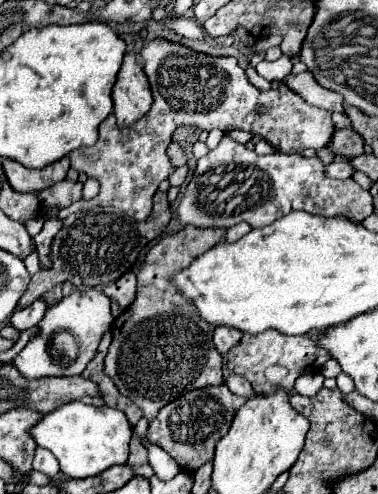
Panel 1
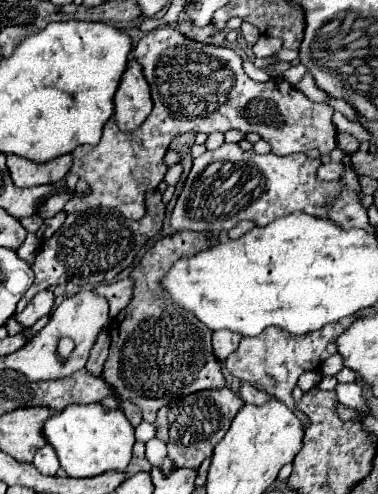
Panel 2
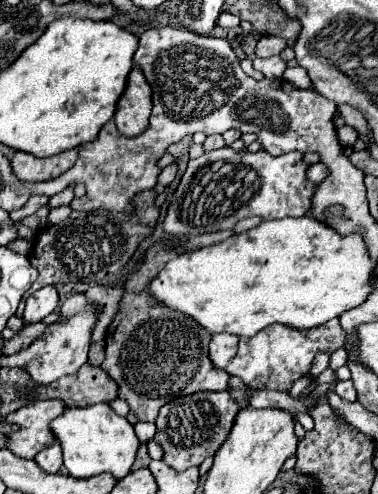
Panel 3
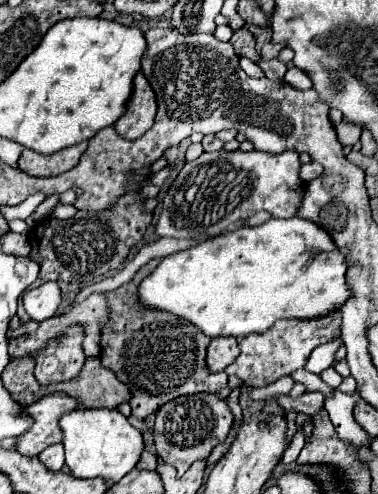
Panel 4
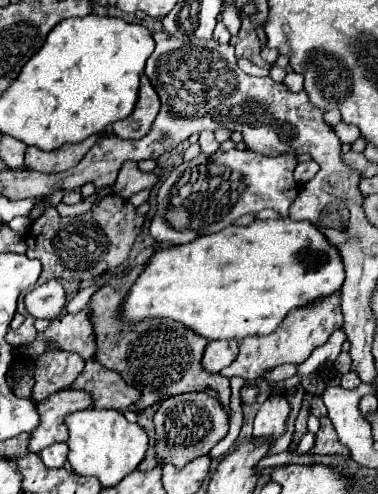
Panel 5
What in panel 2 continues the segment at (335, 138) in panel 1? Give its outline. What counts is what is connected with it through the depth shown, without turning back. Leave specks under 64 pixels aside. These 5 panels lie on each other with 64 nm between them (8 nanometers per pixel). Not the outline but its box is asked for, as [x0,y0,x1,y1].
[336,132,360,154]

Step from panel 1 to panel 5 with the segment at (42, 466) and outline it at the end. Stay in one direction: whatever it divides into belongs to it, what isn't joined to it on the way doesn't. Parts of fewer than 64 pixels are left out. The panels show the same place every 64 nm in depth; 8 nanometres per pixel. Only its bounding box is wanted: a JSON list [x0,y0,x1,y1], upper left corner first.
[40,444,68,468]

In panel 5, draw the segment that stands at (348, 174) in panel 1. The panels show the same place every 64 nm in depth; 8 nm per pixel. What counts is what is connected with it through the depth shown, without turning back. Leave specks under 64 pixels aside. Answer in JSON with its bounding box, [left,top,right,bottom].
[294,162,320,184]

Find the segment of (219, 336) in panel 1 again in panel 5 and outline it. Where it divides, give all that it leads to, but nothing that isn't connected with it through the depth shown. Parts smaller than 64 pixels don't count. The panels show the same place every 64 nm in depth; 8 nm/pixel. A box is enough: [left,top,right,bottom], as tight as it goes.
[202,340,238,372]

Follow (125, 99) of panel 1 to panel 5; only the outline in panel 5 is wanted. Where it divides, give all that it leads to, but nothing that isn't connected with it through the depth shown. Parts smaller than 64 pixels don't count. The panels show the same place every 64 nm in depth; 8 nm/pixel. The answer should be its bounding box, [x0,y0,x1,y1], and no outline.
[112,74,160,138]

